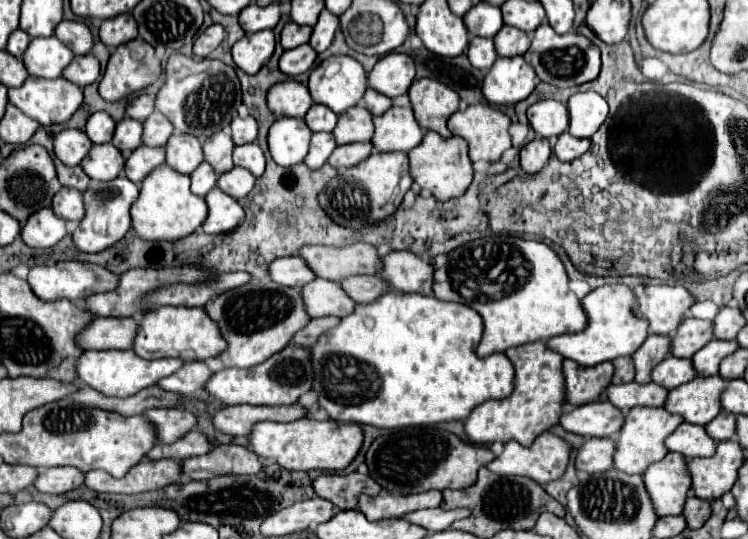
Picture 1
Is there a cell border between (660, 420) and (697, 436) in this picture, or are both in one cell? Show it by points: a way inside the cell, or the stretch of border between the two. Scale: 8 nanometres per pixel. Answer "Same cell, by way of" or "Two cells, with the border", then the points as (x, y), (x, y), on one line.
Two cells, with the border (670, 452), (665, 445), (665, 441), (685, 421)

